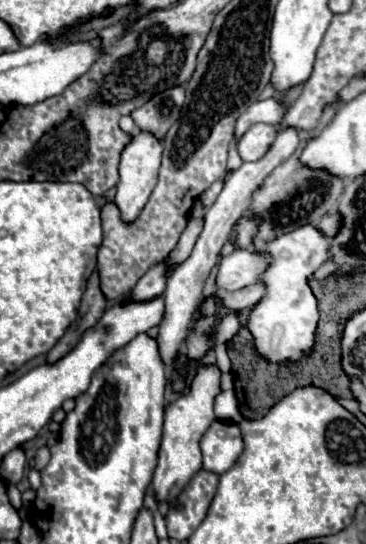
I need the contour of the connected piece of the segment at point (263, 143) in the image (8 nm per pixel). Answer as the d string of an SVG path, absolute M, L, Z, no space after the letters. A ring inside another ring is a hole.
M254 124L238 144L238 152L244 162L256 162L260 160L268 148L272 146L274 138L278 136L278 128L272 124Z

